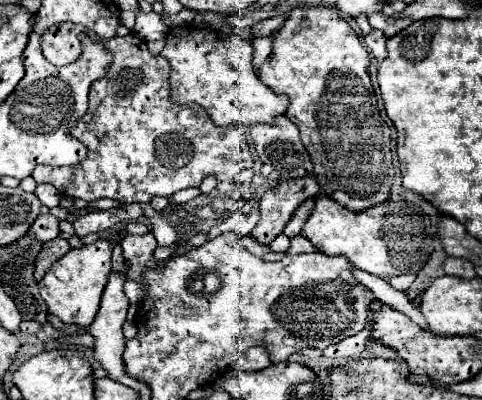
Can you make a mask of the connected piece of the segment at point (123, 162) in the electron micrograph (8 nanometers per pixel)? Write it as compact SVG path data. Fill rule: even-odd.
M92 31L87 34L93 41L104 43L114 53L114 63L108 71L108 77L92 85L88 111L72 129L72 135L88 147L88 155L84 161L70 167L38 165L32 171L36 183L50 183L58 189L60 195L84 201L96 201L108 197L118 199L122 203L150 203L154 197L170 197L180 189L200 187L204 177L214 175L218 179L216 191L220 195L228 195L235 200L242 198L238 187L234 185L234 177L242 169L250 169L254 165L244 137L244 129L238 125L216 127L208 117L208 113L196 104L170 103L168 99L170 65L162 55L152 55L146 47L146 41L140 39L136 33L108 40L100 39Z

